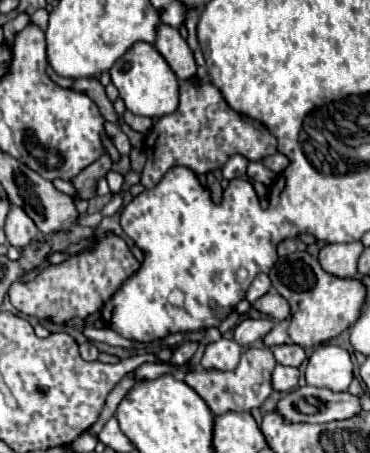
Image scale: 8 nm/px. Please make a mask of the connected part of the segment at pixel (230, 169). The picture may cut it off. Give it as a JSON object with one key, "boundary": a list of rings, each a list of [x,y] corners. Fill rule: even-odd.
{"boundary":[[[232,155],[226,165],[222,167],[222,175],[224,179],[236,179],[236,177],[244,177],[246,175],[246,167],[248,167],[248,159],[244,155]]]}

